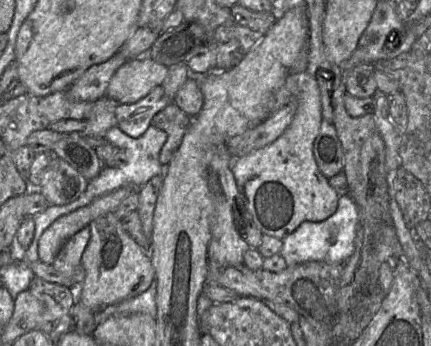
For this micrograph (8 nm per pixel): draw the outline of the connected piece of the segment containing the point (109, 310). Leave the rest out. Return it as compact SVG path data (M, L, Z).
M154 280L149 288L142 294L130 299L125 299L117 304L107 306L100 312L94 314L95 327L103 323L112 315L129 315L135 313L148 314L152 317L156 317L156 294L157 294L157 282Z

